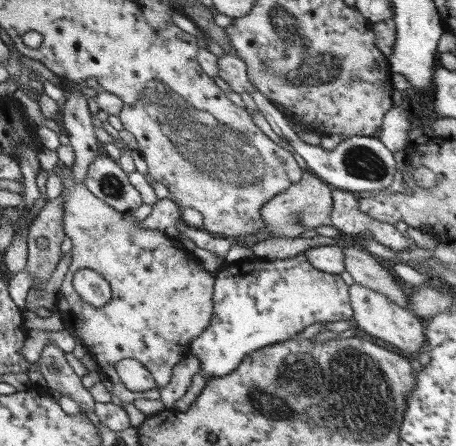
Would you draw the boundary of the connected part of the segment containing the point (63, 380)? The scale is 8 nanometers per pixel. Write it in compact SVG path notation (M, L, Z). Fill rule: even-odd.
M47 344L41 352L38 365L48 388L55 389L61 395L69 395L79 403L80 414L86 416L87 410L94 409L96 401L89 389L81 384L81 377L73 371L59 346Z

